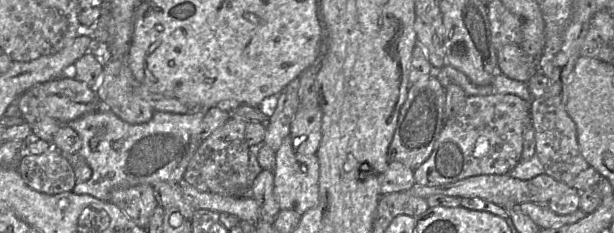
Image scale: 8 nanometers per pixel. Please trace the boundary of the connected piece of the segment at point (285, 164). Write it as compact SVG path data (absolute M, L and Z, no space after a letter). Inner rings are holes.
M288 136L275 152L274 196L281 209L294 210L303 215L319 203L320 163L316 154L298 153Z

